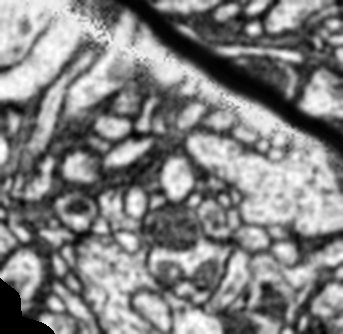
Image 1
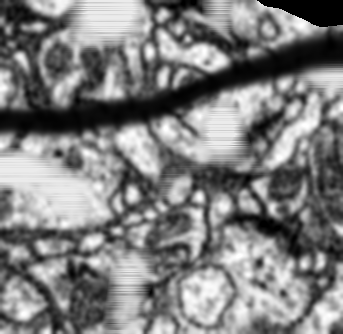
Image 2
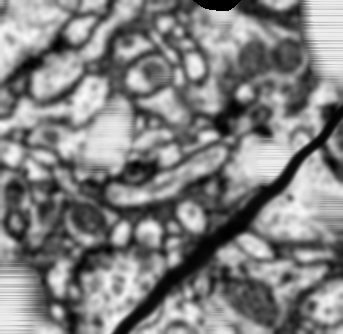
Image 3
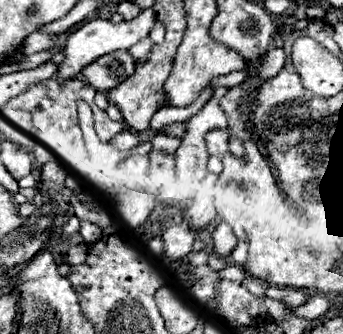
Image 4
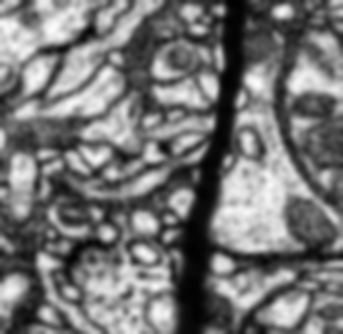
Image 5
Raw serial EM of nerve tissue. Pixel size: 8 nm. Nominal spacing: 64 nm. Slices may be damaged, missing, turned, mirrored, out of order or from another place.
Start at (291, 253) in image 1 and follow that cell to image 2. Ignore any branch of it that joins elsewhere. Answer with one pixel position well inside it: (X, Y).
(87, 243)

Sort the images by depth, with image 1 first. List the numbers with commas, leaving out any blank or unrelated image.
1, 5, 3, 2, 4

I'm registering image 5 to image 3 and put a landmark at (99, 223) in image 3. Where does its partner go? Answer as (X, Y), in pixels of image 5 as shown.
(85, 217)

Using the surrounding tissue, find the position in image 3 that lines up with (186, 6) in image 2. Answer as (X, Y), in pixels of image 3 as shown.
(153, 0)

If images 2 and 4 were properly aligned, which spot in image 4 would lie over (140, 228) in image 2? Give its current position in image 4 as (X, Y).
(212, 271)

